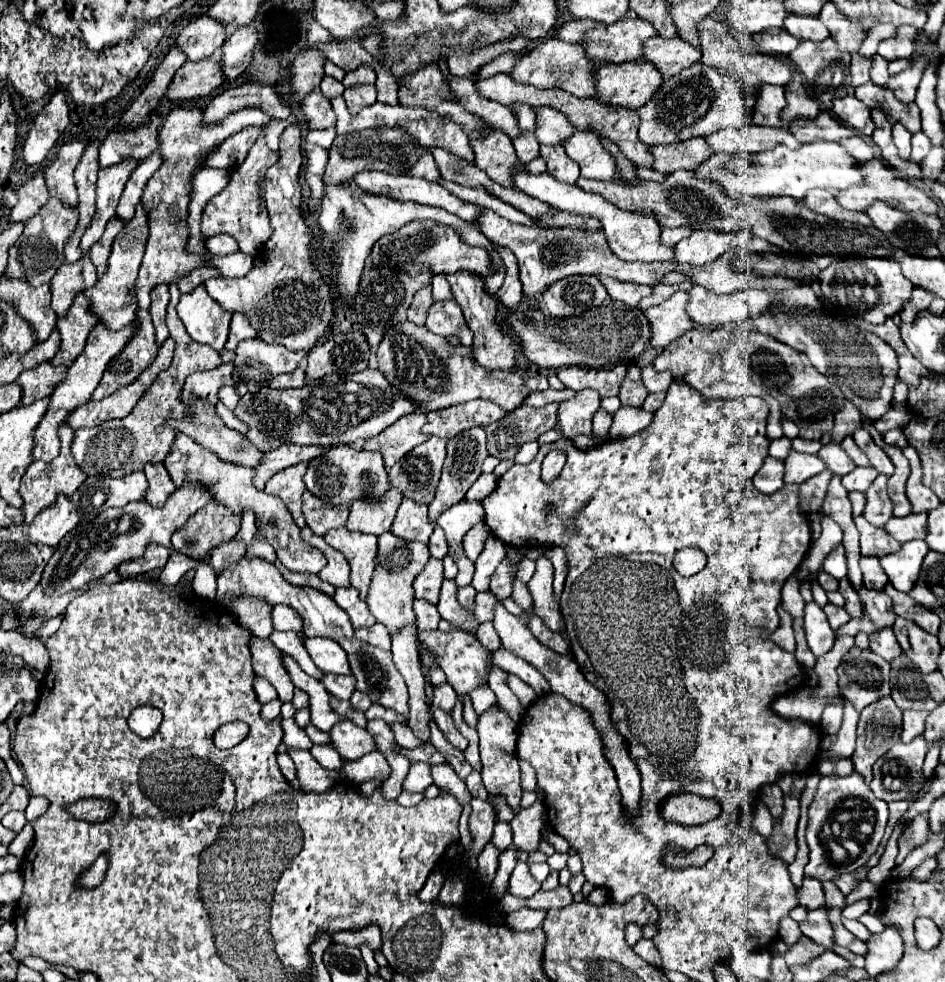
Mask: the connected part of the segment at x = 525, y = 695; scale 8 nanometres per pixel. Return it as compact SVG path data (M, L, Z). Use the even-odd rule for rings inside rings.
M509 674L509 676L507 676L507 686L511 688L511 692L519 698L521 706L525 706L525 708L531 704L531 700L537 700L535 690L533 690L529 684L525 684L521 678L513 676L513 674Z

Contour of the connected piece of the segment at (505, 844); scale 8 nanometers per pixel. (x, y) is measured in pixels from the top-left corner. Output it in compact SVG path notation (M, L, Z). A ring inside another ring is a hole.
M497 822L495 824L495 830L493 830L493 838L491 842L495 844L495 848L499 852L505 852L513 842L511 842L511 828L507 822Z

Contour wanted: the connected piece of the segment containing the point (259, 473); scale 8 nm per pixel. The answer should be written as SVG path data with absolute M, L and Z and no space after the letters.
M281 444L277 450L265 452L265 456L263 456L263 464L259 464L259 468L253 468L253 470L255 470L255 476L253 476L253 484L255 484L255 488L263 490L265 482L267 482L267 480L269 480L273 474L277 474L277 472L281 472L281 470L285 470L285 468L293 466L293 464L299 464L299 462L309 462L311 458L315 458L315 456L323 454L323 450L325 450L325 448L319 448L319 446L297 446L297 444Z

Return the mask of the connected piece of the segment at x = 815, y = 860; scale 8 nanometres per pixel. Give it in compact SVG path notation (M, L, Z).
M859 772L835 778L823 776L815 800L809 806L807 844L811 854L809 864L805 866L805 874L825 882L861 868L877 850L883 838L887 816L887 802L875 798Z

